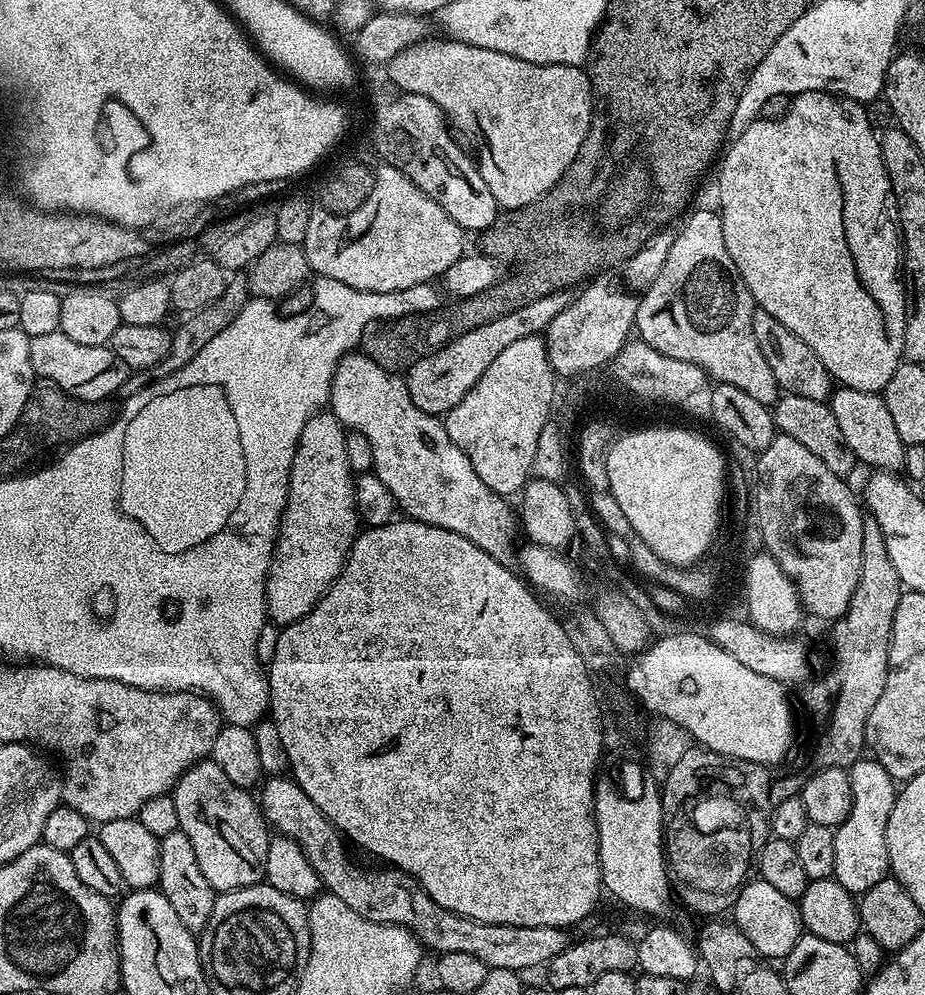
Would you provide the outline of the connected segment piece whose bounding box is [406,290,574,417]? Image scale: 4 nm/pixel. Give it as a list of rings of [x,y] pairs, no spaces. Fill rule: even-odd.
[[[571,291],[551,292],[542,298],[534,298],[534,302],[526,302],[518,310],[506,314],[502,318],[494,318],[494,322],[486,322],[486,326],[478,326],[478,330],[470,330],[470,334],[462,334],[454,338],[444,348],[437,352],[431,352],[418,362],[414,362],[406,369],[406,383],[410,390],[410,398],[418,410],[422,410],[431,416],[443,417],[486,374],[490,362],[506,350],[506,346],[511,346],[513,342],[518,342],[521,338],[530,338],[547,333],[550,322],[558,318],[573,302],[574,296]]]

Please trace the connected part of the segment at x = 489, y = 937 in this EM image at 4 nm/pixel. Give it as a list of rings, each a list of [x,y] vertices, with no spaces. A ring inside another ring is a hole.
[[[269,775],[259,785],[258,803],[269,825],[279,835],[294,840],[302,854],[309,859],[327,895],[342,898],[350,910],[362,914],[362,918],[370,922],[408,928],[425,949],[433,948],[436,954],[474,954],[474,958],[478,958],[478,962],[482,962],[489,970],[497,968],[524,974],[527,968],[543,969],[569,946],[569,933],[563,928],[502,926],[471,920],[438,906],[438,902],[426,894],[424,887],[414,877],[407,876],[399,868],[380,866],[377,872],[359,868],[344,849],[345,837],[336,831],[322,810],[318,810],[318,806],[306,798],[295,780],[287,775]]]

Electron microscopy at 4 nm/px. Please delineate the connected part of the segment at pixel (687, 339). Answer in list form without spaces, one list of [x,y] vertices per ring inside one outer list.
[[[700,208],[689,218],[684,230],[679,231],[666,258],[666,266],[662,266],[658,278],[654,278],[652,285],[641,296],[634,332],[644,343],[658,350],[658,354],[666,358],[682,358],[682,362],[694,362],[711,379],[713,376],[716,384],[738,386],[738,390],[750,394],[750,398],[772,406],[780,399],[782,389],[758,346],[758,338],[754,334],[756,324],[752,321],[753,311],[750,290],[746,282],[740,280],[734,258],[730,258],[726,250],[719,211]]]

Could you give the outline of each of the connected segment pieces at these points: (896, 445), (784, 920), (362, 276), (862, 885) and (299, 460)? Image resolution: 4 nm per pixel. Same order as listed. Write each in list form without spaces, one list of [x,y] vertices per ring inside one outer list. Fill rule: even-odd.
[[[840,386],[830,397],[830,407],[834,418],[838,418],[842,435],[846,437],[846,446],[854,450],[861,465],[869,464],[872,470],[903,469],[906,446],[902,438],[898,438],[898,429],[890,418],[890,410],[886,410],[883,395]]]
[[[759,878],[749,879],[744,887],[740,889],[736,903],[730,909],[730,916],[736,925],[740,927],[742,934],[746,934],[746,938],[750,938],[750,946],[754,946],[756,956],[760,958],[765,956],[768,959],[765,961],[768,962],[783,961],[784,957],[790,954],[790,950],[794,950],[794,946],[802,934],[800,910],[797,901],[786,898],[786,894],[774,890],[774,886],[770,886],[770,882]]]
[[[387,164],[386,167],[380,168],[380,177],[377,182],[379,191],[376,192],[376,196],[378,196],[380,216],[374,222],[374,228],[370,230],[370,234],[362,242],[362,254],[344,254],[342,266],[332,266],[332,262],[322,262],[322,258],[326,256],[326,252],[322,248],[316,248],[312,244],[302,244],[302,246],[310,246],[303,250],[310,252],[308,262],[314,262],[311,271],[317,277],[334,278],[334,282],[342,282],[345,286],[354,286],[354,290],[377,292],[378,294],[410,290],[410,286],[427,284],[443,277],[444,272],[450,270],[450,266],[454,266],[454,262],[458,262],[460,256],[465,255],[465,229],[460,228],[458,222],[454,222],[454,218],[450,214],[446,214],[446,210],[442,210],[442,206],[438,206],[438,202],[434,202],[434,198],[430,198],[422,190],[418,190],[418,186],[414,186],[414,182],[410,182],[410,178],[406,178],[406,174],[402,174],[402,170]]]
[[[861,758],[848,769],[852,805],[843,822],[835,828],[834,870],[832,875],[848,892],[862,894],[889,875],[888,851],[886,850],[886,822],[890,822],[890,810],[898,791],[897,781],[877,760]]]
[[[330,410],[315,412],[302,426],[294,462],[290,470],[288,501],[284,517],[280,519],[280,530],[276,533],[276,549],[272,564],[268,568],[266,598],[268,599],[267,619],[276,626],[293,624],[298,618],[310,614],[310,610],[326,594],[326,590],[340,576],[348,552],[358,535],[354,473],[346,462],[346,429],[344,423]]]

